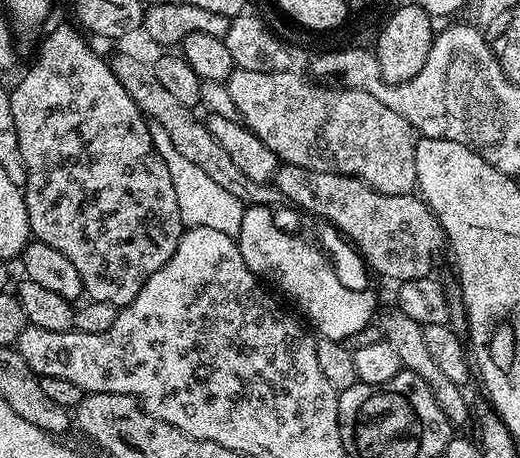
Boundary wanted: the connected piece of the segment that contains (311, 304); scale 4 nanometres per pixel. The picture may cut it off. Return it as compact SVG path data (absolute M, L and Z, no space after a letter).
M263 205L246 207L243 214L243 226L239 226L239 234L235 239L239 246L239 254L243 254L243 262L247 262L247 270L254 272L262 281L270 285L273 283L272 287L278 293L286 292L291 299L297 300L298 306L301 307L300 315L306 321L313 320L312 327L314 329L317 327L324 339L345 342L350 339L348 336L359 335L368 326L369 319L373 316L373 307L377 304L376 298L371 294L372 291L356 292L343 286L343 283L339 282L339 278L336 277L333 264L325 252L312 239L311 241L304 240L301 234L284 232L275 226L273 211L272 207Z

